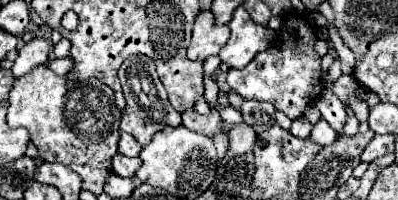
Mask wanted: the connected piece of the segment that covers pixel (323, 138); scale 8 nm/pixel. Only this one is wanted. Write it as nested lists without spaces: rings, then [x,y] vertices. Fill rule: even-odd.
[[[322,118],[318,124],[314,124],[312,134],[310,134],[310,140],[312,140],[312,142],[316,142],[320,148],[330,146],[336,138],[338,138],[338,134],[330,128],[330,124],[328,124],[324,118]]]

